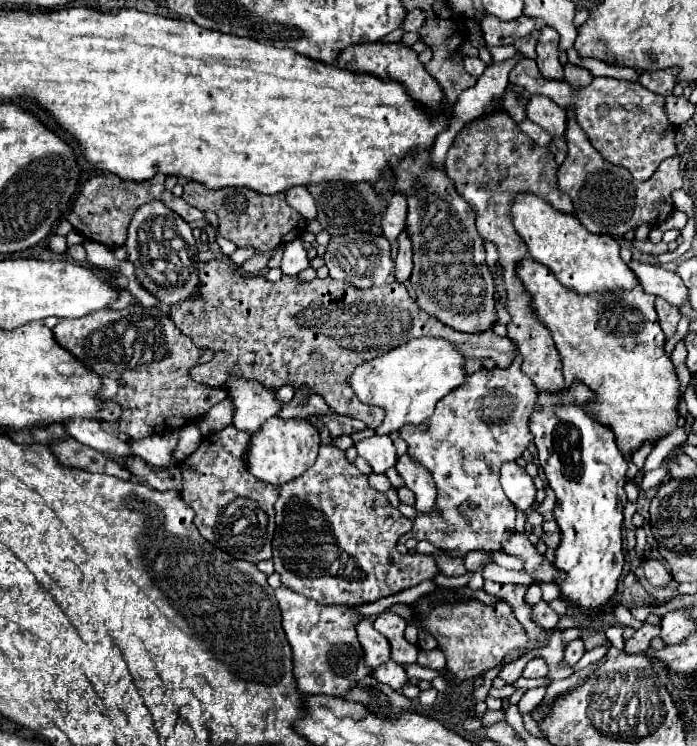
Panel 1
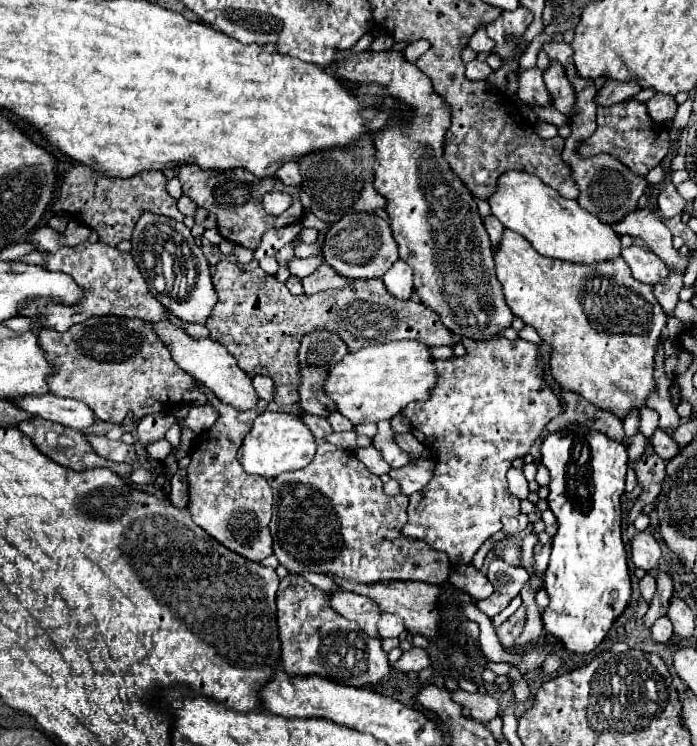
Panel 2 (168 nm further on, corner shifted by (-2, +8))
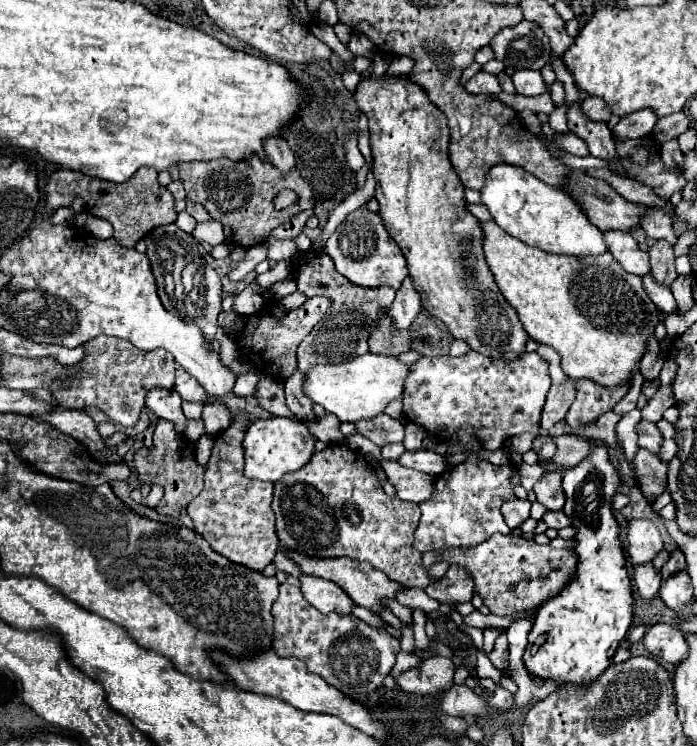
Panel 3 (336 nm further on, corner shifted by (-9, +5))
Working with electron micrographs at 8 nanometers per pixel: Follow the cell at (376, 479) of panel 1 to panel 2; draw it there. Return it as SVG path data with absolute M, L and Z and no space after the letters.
M374 445L358 447L358 449L356 449L356 457L358 457L374 475L382 475L382 473L388 473L388 471L390 471L390 467L386 465L386 461L382 459L380 451L378 451Z

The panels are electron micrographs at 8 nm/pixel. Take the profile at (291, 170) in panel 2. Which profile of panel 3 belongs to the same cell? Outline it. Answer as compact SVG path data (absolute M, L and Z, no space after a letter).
M269 138L267 144L267 158L269 162L281 172L281 174L289 174L295 168L295 156L291 152L291 148L287 146L287 142L281 138Z

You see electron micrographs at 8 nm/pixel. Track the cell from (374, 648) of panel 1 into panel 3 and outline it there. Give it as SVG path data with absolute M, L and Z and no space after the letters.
M301 576L299 582L301 582L301 592L307 598L307 602L313 604L323 614L329 614L329 612L337 612L337 614L345 614L345 616L351 614L353 602L331 580Z

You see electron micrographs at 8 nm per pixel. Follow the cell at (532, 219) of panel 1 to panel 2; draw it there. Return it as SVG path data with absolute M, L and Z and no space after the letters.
M506 171L498 177L494 195L488 197L492 215L510 231L516 231L546 257L572 263L598 263L620 255L620 237L610 225L598 221L592 213L578 207L578 201L564 199L552 187L544 185L536 175L524 171Z

